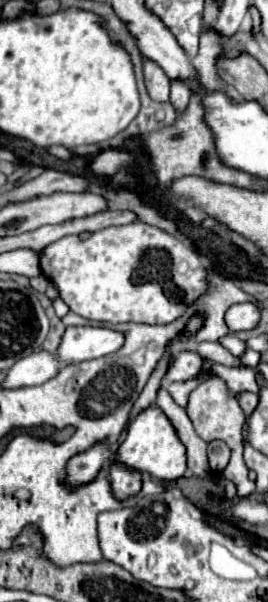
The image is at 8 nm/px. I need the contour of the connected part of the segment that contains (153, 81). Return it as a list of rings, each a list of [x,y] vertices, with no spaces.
[[[142,58],[142,70],[144,70],[144,82],[150,98],[156,102],[166,102],[170,90],[170,78],[166,76],[166,72],[148,58]]]

